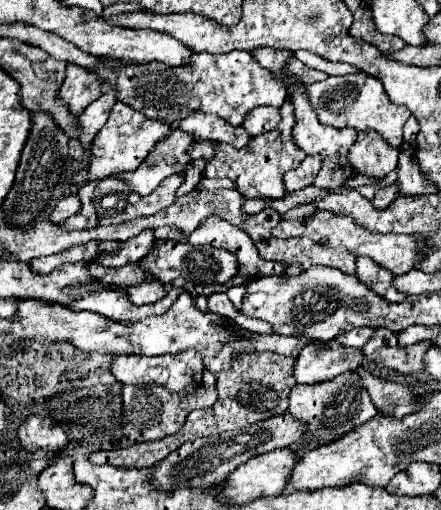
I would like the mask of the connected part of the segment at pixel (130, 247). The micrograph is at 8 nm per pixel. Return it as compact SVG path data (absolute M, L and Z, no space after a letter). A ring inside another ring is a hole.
M144 231L138 237L122 243L122 251L118 253L118 257L98 259L98 263L106 265L106 267L120 267L120 265L126 265L126 263L140 261L150 251L152 243L154 243L154 231Z

